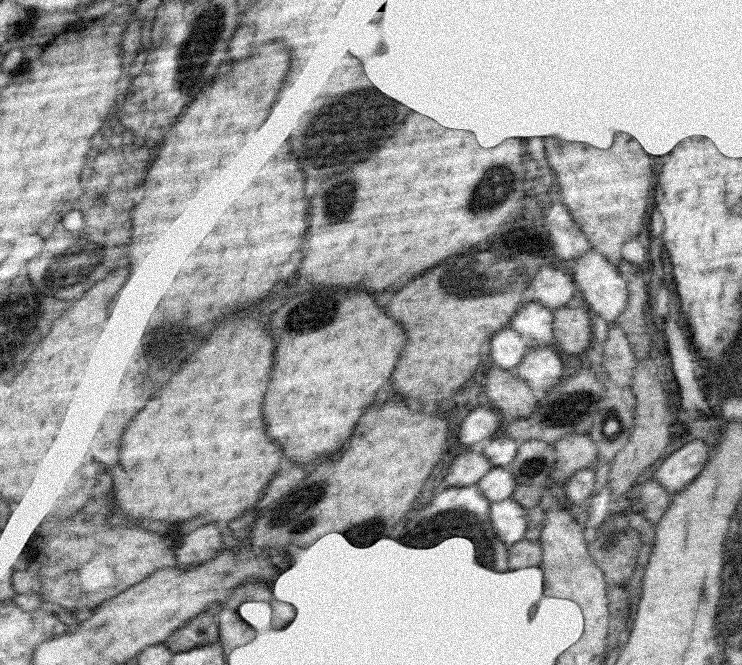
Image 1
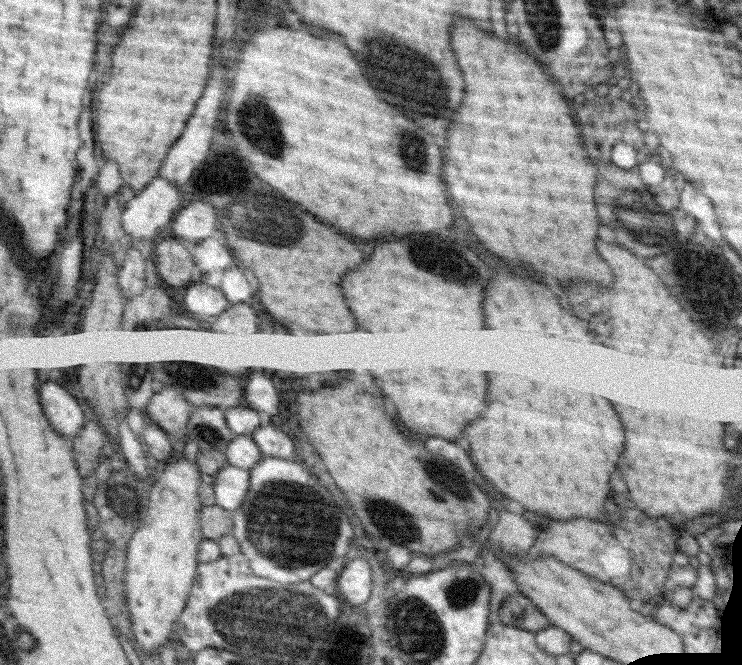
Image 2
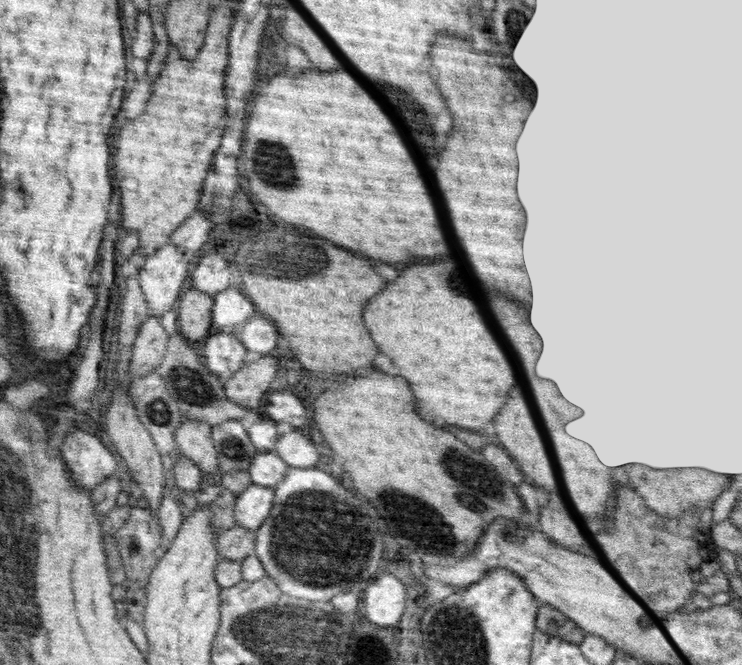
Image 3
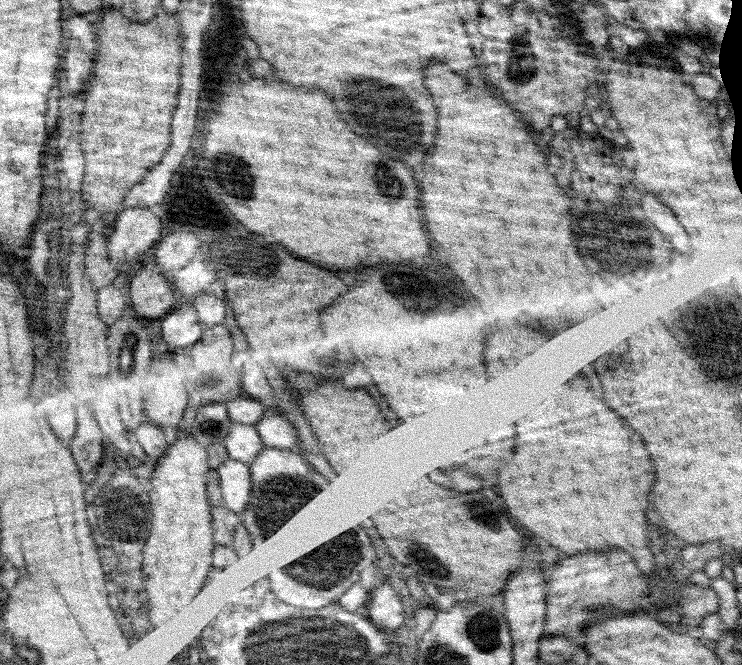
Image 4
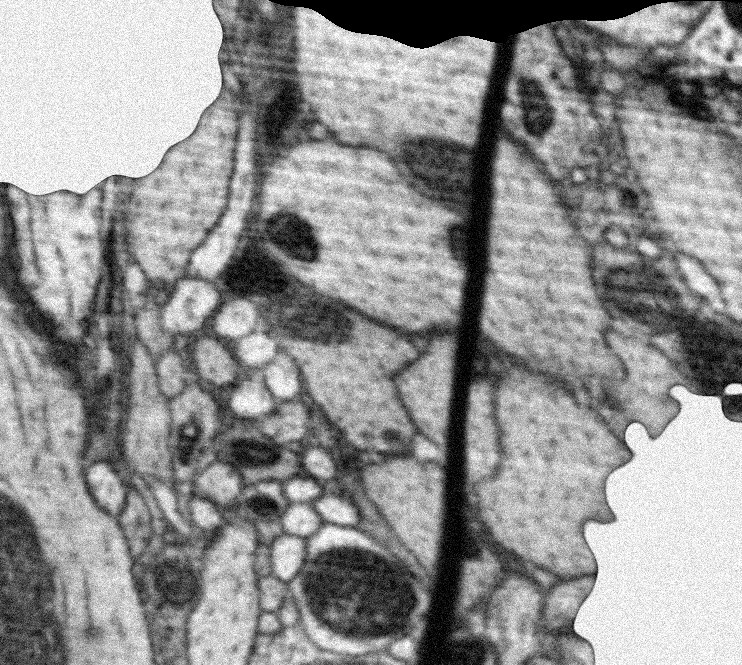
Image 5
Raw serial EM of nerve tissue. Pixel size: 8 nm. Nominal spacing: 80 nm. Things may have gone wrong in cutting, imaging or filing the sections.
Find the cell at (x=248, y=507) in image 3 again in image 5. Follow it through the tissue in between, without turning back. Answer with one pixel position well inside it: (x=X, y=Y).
(x=287, y=552)

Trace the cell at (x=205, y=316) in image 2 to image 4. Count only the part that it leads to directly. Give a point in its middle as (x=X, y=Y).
(x=180, y=327)

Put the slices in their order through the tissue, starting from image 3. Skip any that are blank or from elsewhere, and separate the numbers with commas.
3, 1, 2, 5, 4

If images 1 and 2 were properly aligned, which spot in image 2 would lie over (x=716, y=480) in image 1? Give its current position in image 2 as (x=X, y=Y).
(x=25, y=433)

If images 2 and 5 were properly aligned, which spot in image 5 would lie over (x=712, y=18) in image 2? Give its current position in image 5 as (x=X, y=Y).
(x=702, y=106)

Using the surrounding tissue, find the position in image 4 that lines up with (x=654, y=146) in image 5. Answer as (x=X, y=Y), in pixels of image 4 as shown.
(x=629, y=97)

